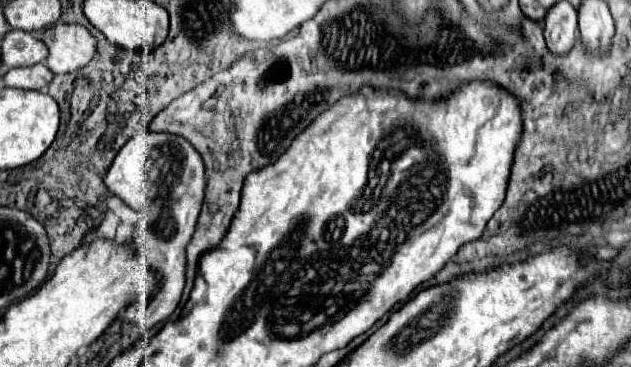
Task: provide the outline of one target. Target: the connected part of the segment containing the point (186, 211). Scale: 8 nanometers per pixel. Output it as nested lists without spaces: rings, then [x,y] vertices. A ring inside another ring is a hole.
[[[145,128],[119,150],[105,176],[105,184],[111,194],[119,196],[139,214],[141,220],[135,226],[133,242],[137,242],[137,248],[141,248],[147,262],[163,278],[161,296],[167,294],[167,304],[147,304],[147,308],[135,314],[131,322],[133,326],[139,326],[141,332],[149,332],[157,322],[169,318],[179,304],[185,284],[185,246],[191,240],[203,204],[205,164],[189,140]]]

